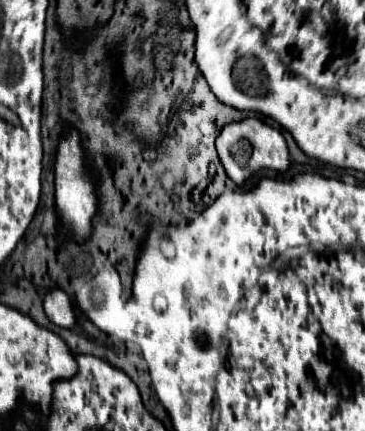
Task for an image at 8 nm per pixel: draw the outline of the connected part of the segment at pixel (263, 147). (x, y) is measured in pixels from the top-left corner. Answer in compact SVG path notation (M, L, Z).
M246 118L240 122L226 124L216 138L216 150L218 150L218 156L220 156L228 176L236 184L242 184L246 178L250 178L260 168L286 170L290 164L288 146L286 146L282 134L276 128L260 122L258 118Z

